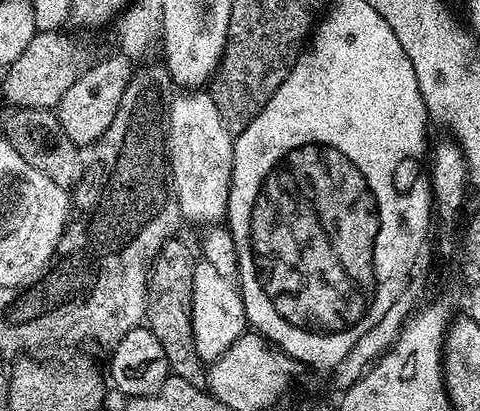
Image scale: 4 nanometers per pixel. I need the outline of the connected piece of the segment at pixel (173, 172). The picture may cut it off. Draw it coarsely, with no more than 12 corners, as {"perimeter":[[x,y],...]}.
{"perimeter":[[208,90],[173,95],[168,171],[181,217],[227,217],[234,137]]}

